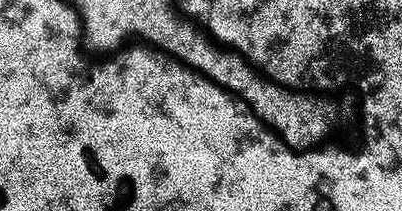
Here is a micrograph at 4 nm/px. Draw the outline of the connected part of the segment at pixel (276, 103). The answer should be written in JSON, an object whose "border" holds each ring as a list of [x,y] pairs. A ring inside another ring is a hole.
{"border":[[[216,39],[209,43],[209,47],[213,47],[213,55],[217,55],[217,59],[213,59],[213,63],[209,63],[209,67],[205,67],[205,76],[211,81],[215,81],[224,91],[230,91],[254,115],[271,117],[271,122],[277,123],[277,127],[281,127],[281,131],[285,131],[285,135],[289,135],[289,139],[293,139],[293,143],[313,143],[313,139],[321,139],[321,135],[325,135],[325,131],[329,131],[329,119],[325,119],[325,107],[321,107],[321,103],[313,103],[313,99],[301,99],[301,95],[289,95],[289,91],[281,88],[280,82],[266,77],[244,55],[218,43]]]}

